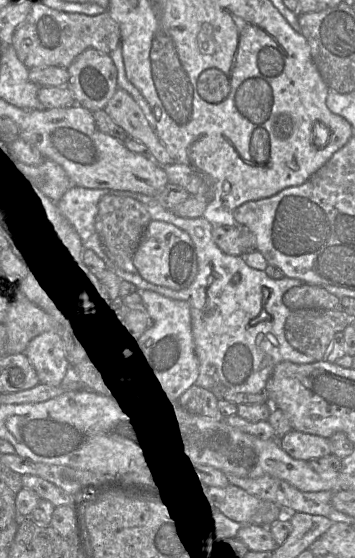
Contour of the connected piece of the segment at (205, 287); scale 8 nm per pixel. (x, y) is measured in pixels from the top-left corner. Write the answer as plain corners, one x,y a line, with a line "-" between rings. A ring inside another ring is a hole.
71,186
60,199
56,199
56,204
68,221
72,223
81,234
86,247
92,247
101,254
104,254
102,242
95,230
95,221
98,214
99,200
107,194
132,197
140,201
146,206
152,220
164,221
186,231
195,246
198,263
197,275
193,283
182,290
173,290
168,287
152,284
138,273
126,272
115,266
106,256
105,258
108,265
112,265
116,268
117,273
122,279
134,283
138,290
150,290
164,297
187,301
190,304
195,353
199,362
199,374
195,382
196,385
216,393
216,386
220,383
235,392
257,394
265,390
267,381
278,363
290,361
297,364
307,364
316,361
314,357
294,349
285,338
285,322
291,310
283,303
283,295
290,288
300,286
304,284
304,282
286,276
281,279
272,279
265,271
249,267
241,256
232,256
224,253
214,242
212,236
213,226
204,216
196,218
179,217
173,213
172,210
162,207
155,200
155,196
147,196
133,191
-
208,365
215,366
215,377
207,376
206,369

